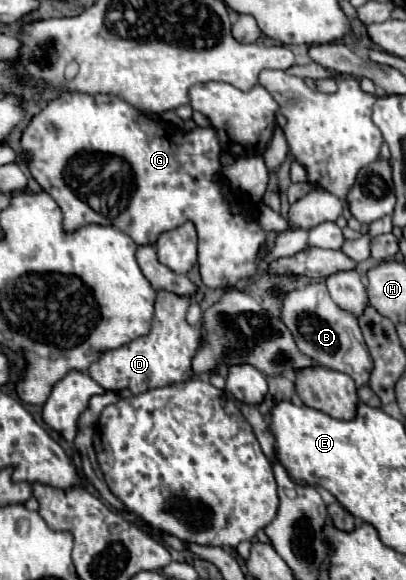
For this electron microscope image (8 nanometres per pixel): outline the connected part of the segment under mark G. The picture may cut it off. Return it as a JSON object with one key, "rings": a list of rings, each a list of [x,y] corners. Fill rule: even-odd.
{"rings":[[[65,92],[57,100],[49,102],[49,106],[31,120],[23,132],[21,146],[29,154],[29,172],[63,210],[63,230],[75,232],[79,226],[87,224],[115,226],[129,234],[137,246],[153,246],[159,234],[191,220],[199,234],[199,270],[205,286],[227,288],[237,280],[255,274],[255,260],[265,244],[265,232],[259,228],[257,220],[247,216],[253,214],[253,206],[247,208],[243,198],[235,198],[231,204],[225,204],[221,198],[225,192],[219,178],[221,148],[213,128],[177,132],[169,130],[169,126],[163,122],[153,122],[149,116],[141,114],[117,96]],[[105,156],[123,160],[125,170],[105,170]]]}

